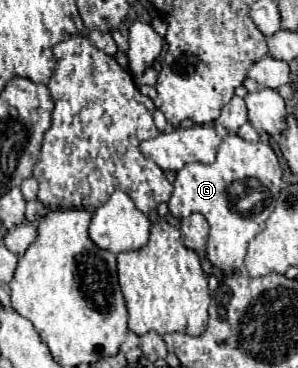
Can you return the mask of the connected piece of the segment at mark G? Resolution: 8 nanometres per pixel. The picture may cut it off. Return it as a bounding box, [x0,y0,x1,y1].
[168,133,282,273]

